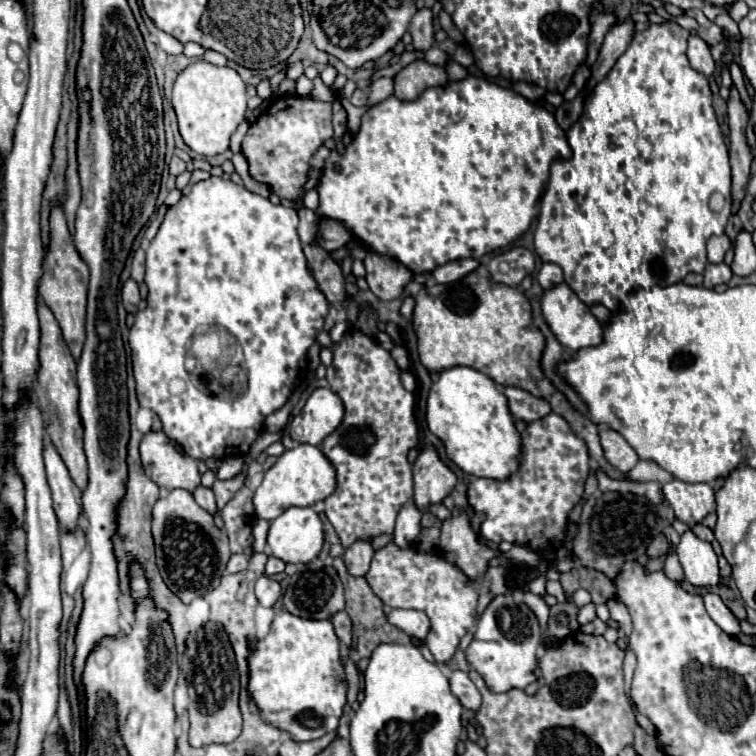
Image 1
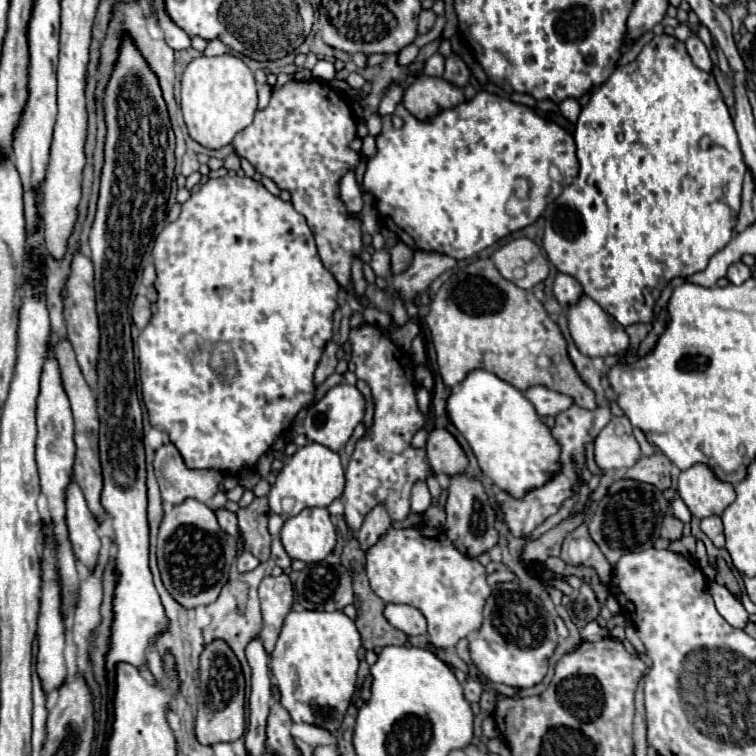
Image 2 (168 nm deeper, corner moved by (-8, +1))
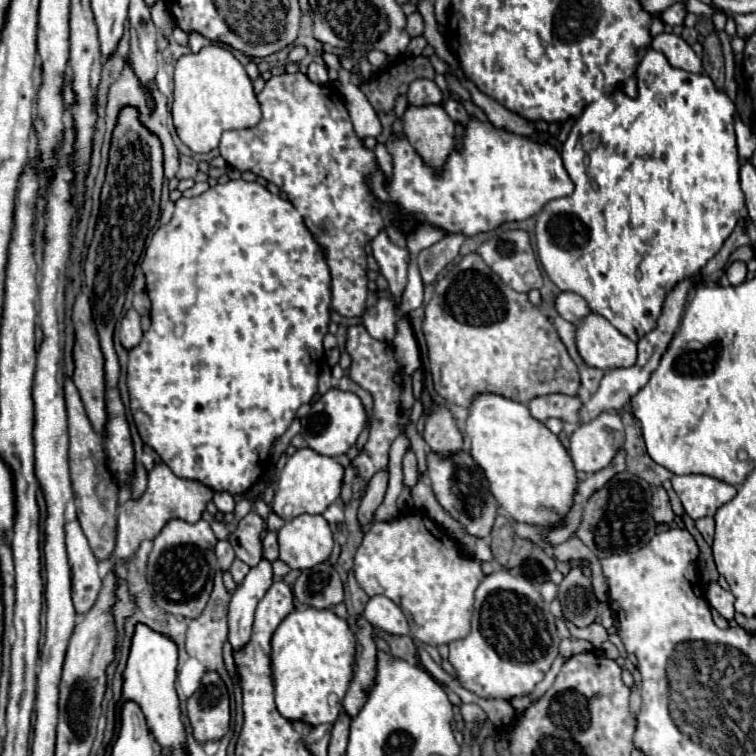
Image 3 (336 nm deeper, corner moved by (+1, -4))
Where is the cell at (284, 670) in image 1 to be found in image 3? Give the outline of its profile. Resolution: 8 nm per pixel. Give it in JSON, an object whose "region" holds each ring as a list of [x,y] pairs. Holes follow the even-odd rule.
{"region":[[[295,603],[292,614],[288,614],[282,620],[282,624],[276,628],[276,632],[272,636],[272,672],[274,672],[274,686],[276,686],[276,708],[288,720],[302,720],[302,722],[308,722],[312,726],[332,722],[332,702],[334,700],[342,702],[342,698],[344,698],[344,694],[348,690],[348,684],[350,684],[350,680],[354,676],[354,668],[356,668],[356,636],[352,634],[348,622],[344,618],[338,618],[332,610],[314,610],[312,607],[305,607]]]}

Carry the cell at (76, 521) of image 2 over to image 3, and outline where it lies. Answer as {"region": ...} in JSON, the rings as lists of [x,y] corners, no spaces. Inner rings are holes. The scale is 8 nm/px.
{"region":[[[78,520],[66,524],[66,550],[72,574],[74,608],[76,614],[84,614],[94,606],[102,588],[102,580],[98,574],[98,560],[92,554]]]}

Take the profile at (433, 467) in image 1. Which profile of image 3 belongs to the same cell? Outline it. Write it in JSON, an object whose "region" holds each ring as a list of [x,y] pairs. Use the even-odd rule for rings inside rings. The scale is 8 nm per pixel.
{"region":[[[438,406],[428,416],[422,436],[428,442],[428,446],[442,456],[450,456],[450,454],[462,450],[462,446],[464,446],[464,436],[458,428],[458,422],[446,406]]]}

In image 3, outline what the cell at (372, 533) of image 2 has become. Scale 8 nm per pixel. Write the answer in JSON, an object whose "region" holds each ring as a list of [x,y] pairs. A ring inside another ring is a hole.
{"region":[[[382,470],[382,472],[374,474],[374,478],[370,478],[366,494],[364,494],[364,498],[360,502],[360,508],[358,508],[358,522],[360,524],[366,524],[366,522],[370,522],[374,518],[376,508],[384,500],[386,486],[388,486],[388,470]]]}

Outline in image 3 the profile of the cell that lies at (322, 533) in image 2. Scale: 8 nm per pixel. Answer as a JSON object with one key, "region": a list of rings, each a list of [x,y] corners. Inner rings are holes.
{"region":[[[302,514],[278,530],[280,560],[292,570],[314,568],[328,560],[334,540],[324,516]]]}

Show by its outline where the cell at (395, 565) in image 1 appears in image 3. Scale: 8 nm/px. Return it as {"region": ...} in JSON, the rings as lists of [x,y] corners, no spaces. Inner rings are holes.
{"region":[[[410,512],[392,522],[374,522],[354,556],[354,572],[368,596],[388,596],[414,620],[412,638],[440,646],[470,632],[474,592],[484,578],[480,562],[460,554],[460,546],[424,512]]]}

